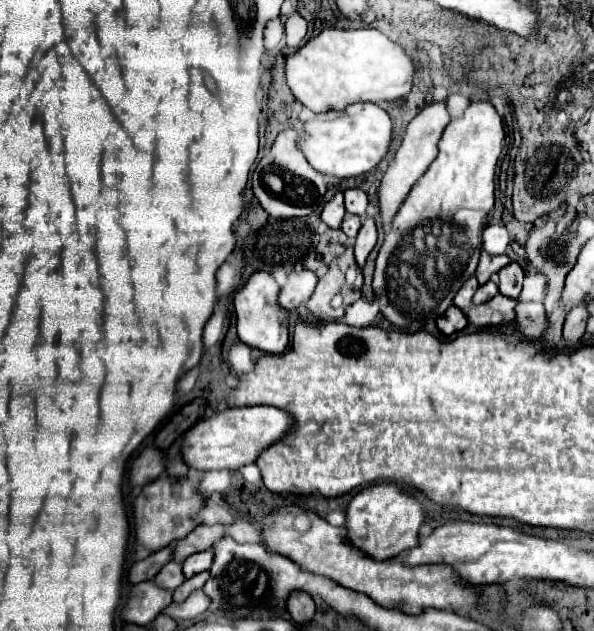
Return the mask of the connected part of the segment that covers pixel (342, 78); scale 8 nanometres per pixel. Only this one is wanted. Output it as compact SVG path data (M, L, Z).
M325 28L319 36L311 38L301 50L293 56L287 56L285 64L287 84L295 98L305 104L313 112L341 112L351 104L357 102L373 102L379 106L387 106L389 102L403 100L409 96L415 78L415 64L413 58L385 34L375 28L361 28L361 30L339 30L339 28Z

